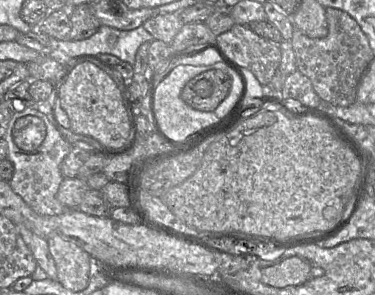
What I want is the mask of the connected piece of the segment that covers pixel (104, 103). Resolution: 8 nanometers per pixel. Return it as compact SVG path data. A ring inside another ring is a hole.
M75 61L69 66L65 76L54 82L57 88L61 107L70 120L70 130L75 134L89 136L101 146L102 152L123 146L130 138L131 129L127 111L123 102L123 95L111 76L90 61Z

